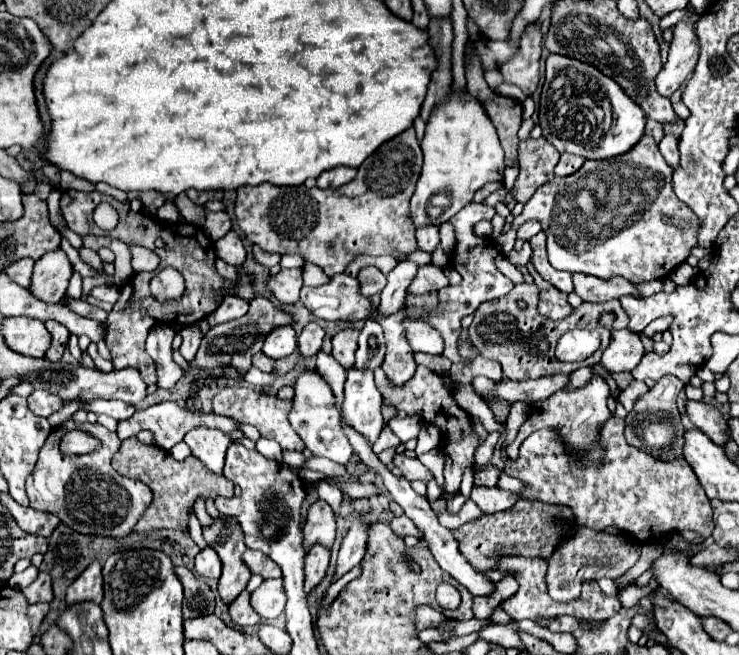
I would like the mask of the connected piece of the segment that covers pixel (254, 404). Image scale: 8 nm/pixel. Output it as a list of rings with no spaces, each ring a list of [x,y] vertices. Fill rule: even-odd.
[[[222,388],[214,400],[214,412],[220,416],[228,416],[236,422],[244,422],[244,424],[252,424],[258,428],[262,438],[272,438],[280,444],[282,450],[298,450],[302,452],[306,446],[302,442],[302,438],[294,432],[294,428],[288,422],[288,414],[292,410],[292,400],[280,400],[276,396],[270,394],[260,394],[254,392],[250,388]]]

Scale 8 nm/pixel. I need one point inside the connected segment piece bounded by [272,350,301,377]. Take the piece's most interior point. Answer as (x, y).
(282, 366)

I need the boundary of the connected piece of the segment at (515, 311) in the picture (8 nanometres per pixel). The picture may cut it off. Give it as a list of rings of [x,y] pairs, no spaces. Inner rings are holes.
[[[526,282],[518,284],[510,294],[506,294],[506,296],[502,296],[498,300],[492,300],[492,302],[484,302],[476,310],[474,322],[468,328],[470,342],[474,344],[474,348],[478,348],[480,356],[500,362],[504,374],[510,380],[530,380],[530,378],[542,378],[542,376],[550,376],[550,374],[572,374],[574,370],[578,370],[582,366],[596,364],[596,362],[600,362],[600,356],[602,356],[602,352],[608,346],[612,330],[628,328],[626,312],[622,310],[622,306],[620,306],[618,300],[600,302],[600,304],[588,304],[588,302],[584,302],[568,318],[564,318],[560,322],[554,322],[554,320],[548,320],[548,318],[540,316],[536,312],[536,304],[538,304],[538,288],[536,288],[536,284],[526,284]],[[518,300],[526,302],[526,308],[520,308]],[[606,312],[612,312],[614,318],[616,318],[612,330],[598,324],[600,316],[606,314]],[[574,328],[594,328],[594,330],[598,328],[598,332],[602,334],[602,344],[600,344],[598,352],[592,354],[590,358],[586,358],[584,362],[566,364],[566,362],[556,360],[554,348],[556,348],[556,342],[560,340],[560,336],[564,332],[568,332],[568,330],[574,330]]]

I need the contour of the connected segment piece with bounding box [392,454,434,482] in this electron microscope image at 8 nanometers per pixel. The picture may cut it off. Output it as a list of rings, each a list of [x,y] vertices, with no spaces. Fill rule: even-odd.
[[[396,454],[394,456],[394,466],[398,466],[404,474],[404,478],[408,478],[410,482],[412,480],[422,480],[422,482],[430,482],[434,476],[432,472],[418,460],[418,458],[408,458],[406,454]]]

